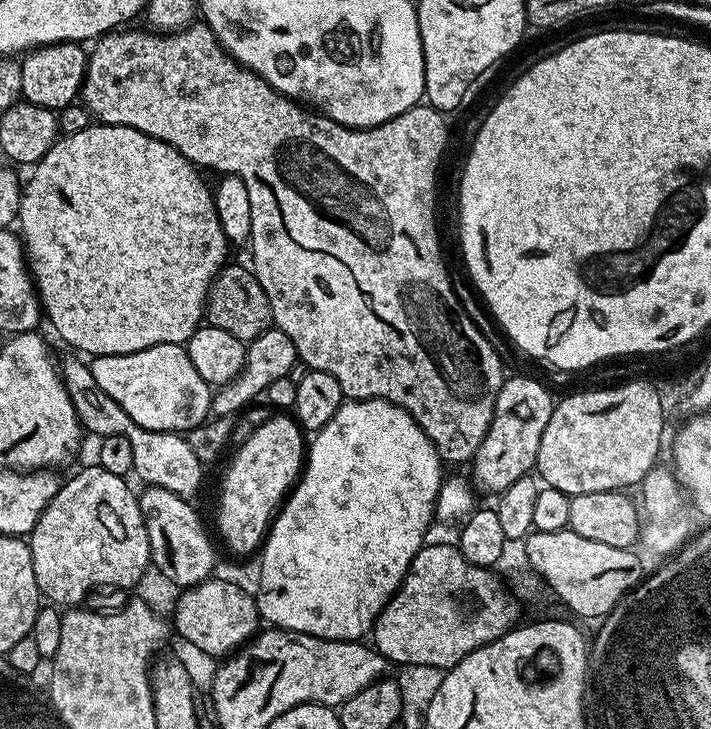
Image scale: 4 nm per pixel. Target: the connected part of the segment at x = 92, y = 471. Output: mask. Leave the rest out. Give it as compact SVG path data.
M99 466L84 468L77 476L72 476L69 480L65 479L61 483L58 494L54 494L50 506L46 506L46 510L42 510L42 518L38 518L38 522L30 534L28 545L32 551L32 561L34 562L34 578L40 587L40 595L45 601L56 606L80 606L85 603L84 599L95 588L100 588L103 584L113 584L116 588L128 588L128 590L135 589L144 572L149 569L152 563L152 555L150 554L150 538L146 538L146 522L142 518L139 499L135 491L132 493L132 488L128 483L129 481L125 477L110 474L110 470L105 468Z

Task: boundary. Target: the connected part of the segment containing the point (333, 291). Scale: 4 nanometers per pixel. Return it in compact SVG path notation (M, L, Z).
M193 22L187 28L180 29L179 32L169 32L167 34L161 34L151 30L143 30L144 32L124 31L128 30L113 30L107 36L99 37L94 44L96 49L91 49L88 52L88 68L84 71L84 85L80 88L79 99L82 101L83 106L88 109L89 115L101 124L117 124L118 126L130 126L134 130L142 130L148 136L153 136L170 146L174 146L185 158L192 161L193 164L199 166L201 169L213 168L216 174L231 174L242 178L242 182L246 182L247 192L250 193L250 222L252 223L252 238L250 241L252 261L250 261L250 267L256 273L262 290L266 290L266 298L270 298L273 325L275 325L279 332L286 334L286 338L290 338L290 342L294 342L294 350L296 351L297 357L311 371L325 372L326 374L330 374L330 378L335 378L338 386L342 386L342 390L347 399L385 400L402 410L406 410L418 422L418 426L422 426L426 438L430 438L430 442L435 446L441 461L448 463L449 460L452 464L467 465L472 457L475 456L478 446L482 446L482 442L490 430L490 422L494 418L494 406L496 405L500 388L506 379L506 371L504 372L504 364L500 361L500 356L496 353L495 346L480 333L479 326L468 317L467 310L460 305L460 300L456 297L455 290L452 289L452 280L448 277L448 268L444 265L444 256L440 253L440 236L436 233L436 171L440 168L440 159L443 158L444 147L448 144L448 124L444 121L447 120L445 113L439 112L437 108L433 108L427 102L421 102L414 105L410 110L406 110L402 114L398 114L394 118L390 118L373 128L348 128L345 124L334 122L329 116L301 106L297 101L288 99L281 92L275 92L258 74L254 74L249 68L242 68L240 63L216 41L214 33L203 22Z

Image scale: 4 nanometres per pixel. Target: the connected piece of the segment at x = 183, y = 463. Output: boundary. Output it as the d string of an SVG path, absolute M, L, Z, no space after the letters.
M80 360L66 361L65 364L62 364L62 379L64 388L70 394L70 402L74 402L74 408L80 419L80 427L85 433L93 432L96 438L106 436L130 438L130 446L134 453L132 471L135 479L145 480L143 482L145 485L170 490L185 498L195 497L195 492L199 490L200 483L204 480L204 468L200 465L199 454L192 449L192 444L188 441L188 438L185 438L179 432L159 432L158 430L146 430L142 426L138 426L134 422L134 418L130 418L130 414L126 414L126 410L122 410L122 406L118 406L118 402L114 402L114 398L110 398L110 394L106 394L106 390L102 390L102 386L98 386L98 382L94 382L94 374L87 363L83 364Z

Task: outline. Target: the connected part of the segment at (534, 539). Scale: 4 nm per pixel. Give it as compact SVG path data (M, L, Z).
M569 527L549 532L533 530L528 533L522 547L529 566L533 568L531 571L537 577L542 576L552 587L553 594L576 616L597 616L597 618L607 616L619 604L620 599L627 596L642 579L640 560L632 548L619 548L606 546L603 542L593 542L590 538L582 538L582 534L574 534Z

